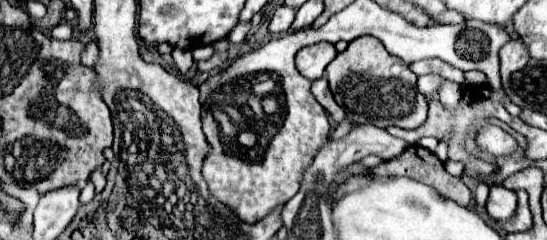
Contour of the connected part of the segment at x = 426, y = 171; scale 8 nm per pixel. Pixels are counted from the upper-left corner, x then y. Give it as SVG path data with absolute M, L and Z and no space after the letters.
M412 145L400 157L394 157L394 159L384 161L382 165L374 167L372 175L376 175L376 177L386 177L386 175L410 177L414 181L432 185L438 193L456 201L458 205L468 207L472 203L472 193L470 193L468 185L462 181L462 177L452 177L450 173L446 173L442 161L434 153L430 153L418 145Z

